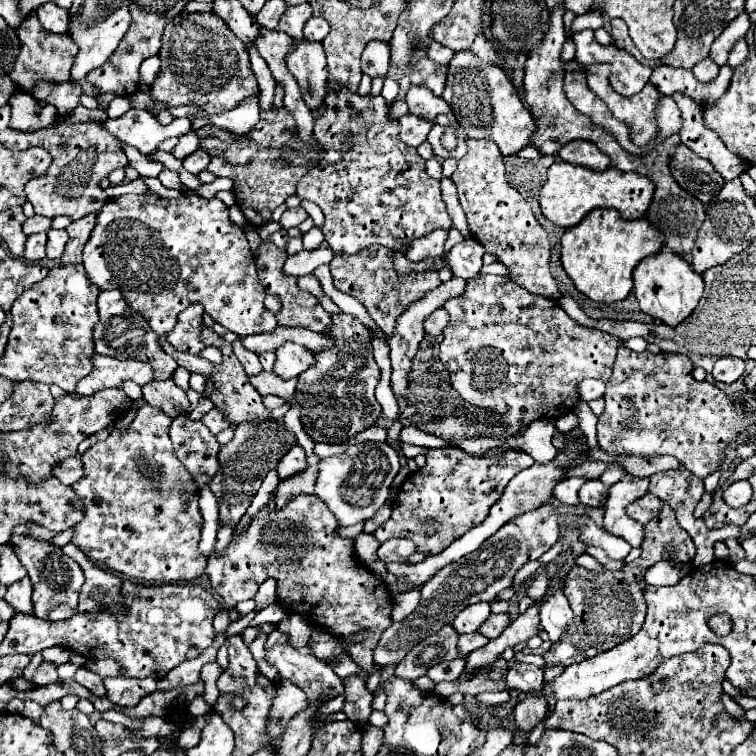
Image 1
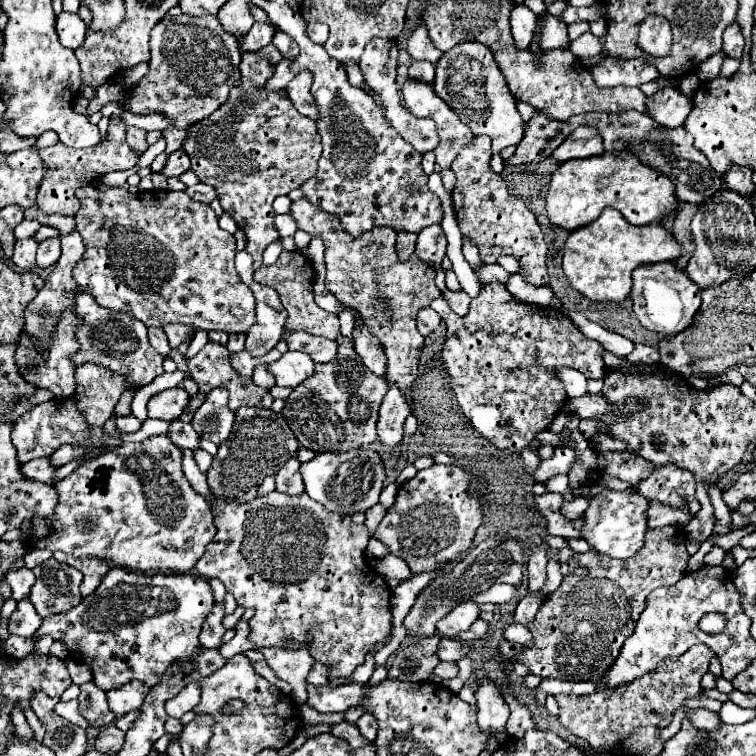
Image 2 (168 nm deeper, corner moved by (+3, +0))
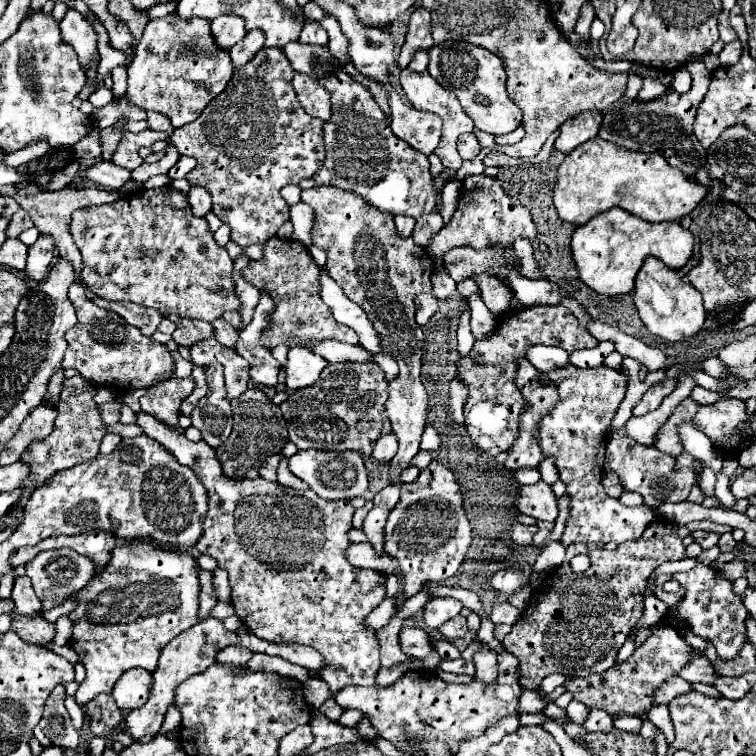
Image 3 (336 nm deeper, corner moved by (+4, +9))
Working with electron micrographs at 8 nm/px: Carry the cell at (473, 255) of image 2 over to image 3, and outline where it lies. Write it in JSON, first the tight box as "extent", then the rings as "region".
{"extent":[474,274,512,316],"region":[[[480,274],[474,280],[478,282],[482,300],[484,300],[486,308],[492,312],[492,316],[504,314],[508,310],[508,302],[512,298],[512,290],[504,282],[500,282],[500,280],[496,280],[496,278],[488,276],[488,274]]]}

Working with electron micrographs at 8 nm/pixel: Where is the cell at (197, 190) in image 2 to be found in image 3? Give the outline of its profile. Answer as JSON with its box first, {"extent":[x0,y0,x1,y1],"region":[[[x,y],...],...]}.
{"extent":[188,188,210,216],"region":[[[190,188],[190,194],[188,194],[188,202],[190,202],[190,208],[196,216],[206,216],[210,212],[210,196],[206,192],[206,188]]]}

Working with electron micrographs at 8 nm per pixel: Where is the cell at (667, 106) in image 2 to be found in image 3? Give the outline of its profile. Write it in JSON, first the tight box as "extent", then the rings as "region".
{"extent":[638,76,668,102],"region":[[[644,76],[644,78],[642,78],[642,88],[640,88],[640,92],[638,92],[638,100],[642,100],[642,102],[654,100],[654,98],[658,98],[660,94],[664,94],[664,90],[668,90],[668,88],[664,88],[664,84],[660,84],[658,78]]]}

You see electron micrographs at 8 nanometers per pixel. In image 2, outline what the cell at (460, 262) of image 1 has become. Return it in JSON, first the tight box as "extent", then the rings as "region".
{"extent":[475,263,509,283],"region":[[[483,263],[483,265],[479,265],[475,269],[475,277],[477,277],[479,283],[489,283],[489,281],[505,283],[507,277],[509,277],[509,273],[501,265],[487,265],[487,263]]]}

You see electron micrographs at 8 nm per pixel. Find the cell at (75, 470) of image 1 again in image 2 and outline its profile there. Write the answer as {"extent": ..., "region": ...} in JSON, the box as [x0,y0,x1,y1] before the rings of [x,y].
{"extent":[21,457,57,483],"region":[[[41,457],[37,461],[29,461],[25,465],[21,465],[21,471],[29,477],[29,479],[37,479],[43,483],[51,483],[55,479],[57,467],[51,465],[51,461],[47,457]]]}

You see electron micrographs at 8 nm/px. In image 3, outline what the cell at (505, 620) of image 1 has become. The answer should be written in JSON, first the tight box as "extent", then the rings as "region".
{"extent":[438,616,468,640],"region":[[[456,616],[452,620],[448,620],[446,624],[442,624],[442,628],[438,630],[446,640],[456,640],[456,638],[462,638],[466,632],[468,632],[468,624],[466,624],[466,618],[462,616]]]}

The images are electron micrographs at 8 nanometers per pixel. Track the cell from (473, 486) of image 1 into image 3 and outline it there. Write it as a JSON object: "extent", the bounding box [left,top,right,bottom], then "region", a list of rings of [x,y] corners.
{"extent":[384,460,472,598],"region":[[[432,460],[414,484],[402,484],[400,500],[388,516],[384,528],[384,550],[398,560],[402,574],[402,598],[416,596],[426,582],[438,582],[454,576],[472,542],[472,530],[462,508],[462,494],[454,474]]]}

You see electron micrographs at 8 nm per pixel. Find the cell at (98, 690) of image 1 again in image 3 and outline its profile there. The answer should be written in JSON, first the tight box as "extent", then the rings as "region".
{"extent":[84,694,134,748],"region":[[[100,694],[96,696],[96,700],[92,700],[92,704],[88,704],[88,708],[84,708],[90,716],[92,716],[92,734],[94,736],[102,736],[106,740],[112,742],[120,742],[124,748],[132,746],[134,740],[127,735],[114,735],[114,732],[120,728],[120,722],[124,720],[122,710],[116,708],[116,702],[110,694]]]}

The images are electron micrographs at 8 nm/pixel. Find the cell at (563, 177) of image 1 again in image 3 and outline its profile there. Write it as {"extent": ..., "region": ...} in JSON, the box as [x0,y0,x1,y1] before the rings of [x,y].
{"extent":[554,138,708,226],"region":[[[592,138],[572,150],[560,164],[554,188],[554,206],[558,216],[574,226],[586,224],[612,206],[620,206],[648,222],[678,222],[692,214],[706,194],[708,186],[694,182],[678,168],[672,168],[660,154],[640,154]]]}

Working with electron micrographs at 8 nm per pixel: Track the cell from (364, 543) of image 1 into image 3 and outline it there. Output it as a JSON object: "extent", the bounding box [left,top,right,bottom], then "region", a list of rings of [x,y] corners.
{"extent":[364,598,396,630],"region":[[[386,598],[380,602],[380,606],[376,606],[366,618],[364,618],[364,624],[366,628],[372,628],[372,630],[378,630],[382,626],[386,626],[390,622],[390,618],[394,616],[396,612],[396,600],[394,598]]]}

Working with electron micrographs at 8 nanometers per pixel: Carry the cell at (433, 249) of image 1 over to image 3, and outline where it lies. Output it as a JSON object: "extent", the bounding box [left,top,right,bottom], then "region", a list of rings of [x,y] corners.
{"extent":[412,212,444,248],"region":[[[438,212],[424,214],[424,216],[420,216],[420,218],[416,220],[412,238],[416,240],[416,244],[420,244],[420,246],[426,248],[428,242],[430,242],[430,238],[432,238],[436,232],[440,232],[442,226],[444,226],[444,222],[442,222],[442,216],[440,216]]]}

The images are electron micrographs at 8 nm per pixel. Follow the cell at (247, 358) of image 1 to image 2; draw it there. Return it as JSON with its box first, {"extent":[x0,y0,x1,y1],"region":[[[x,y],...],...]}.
{"extent":[227,333,245,353],"region":[[[243,333],[229,335],[227,349],[229,349],[229,353],[241,353],[241,351],[245,351],[245,335]]]}

